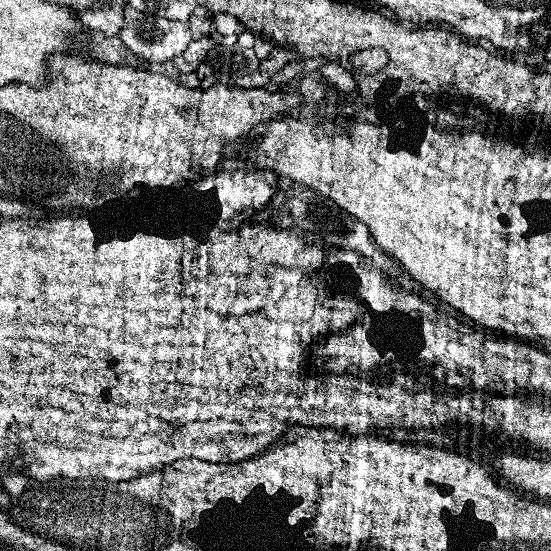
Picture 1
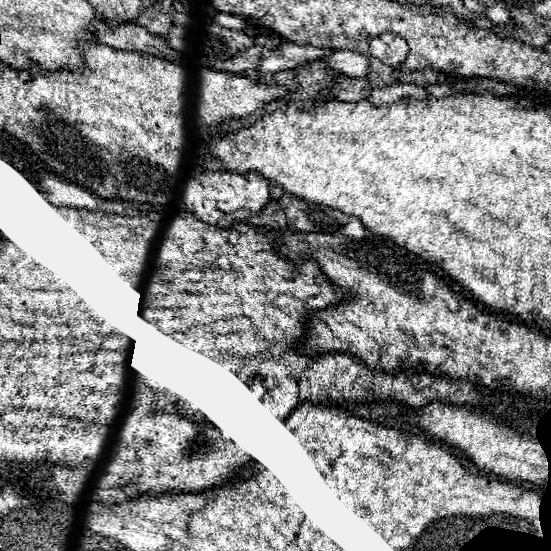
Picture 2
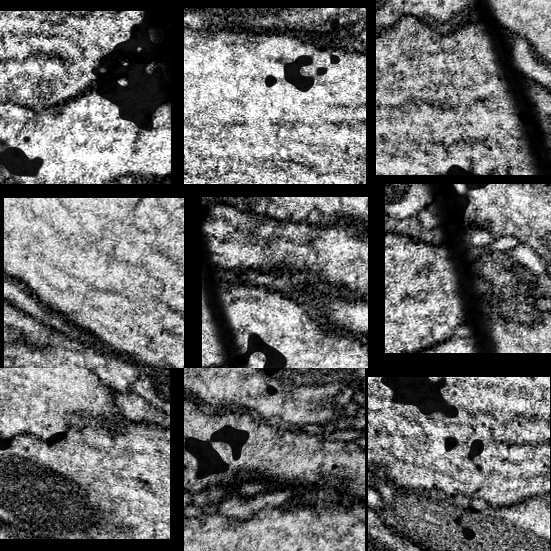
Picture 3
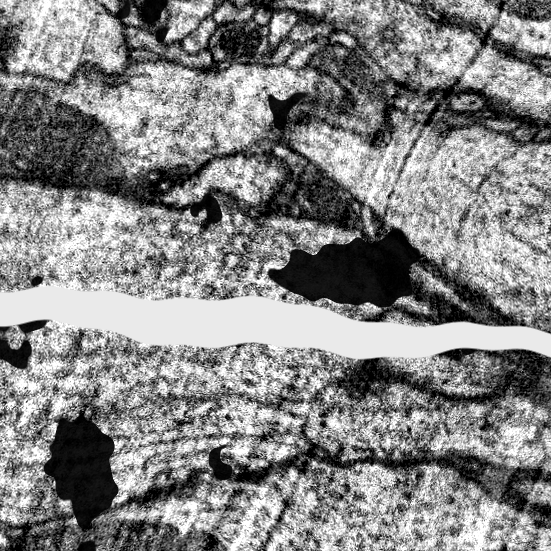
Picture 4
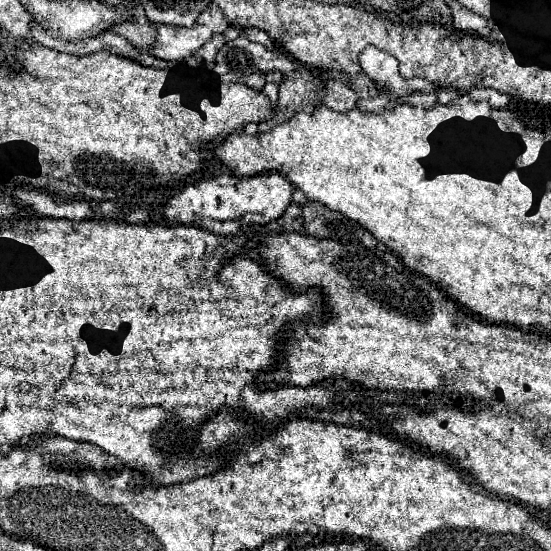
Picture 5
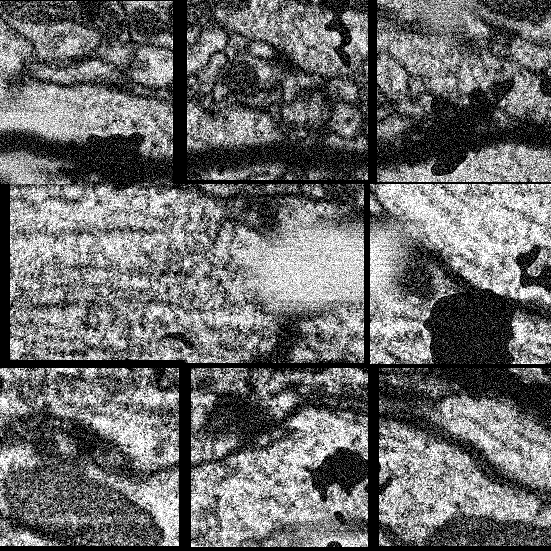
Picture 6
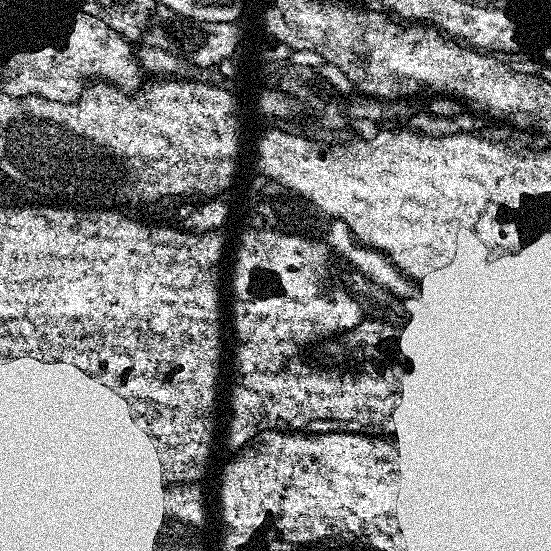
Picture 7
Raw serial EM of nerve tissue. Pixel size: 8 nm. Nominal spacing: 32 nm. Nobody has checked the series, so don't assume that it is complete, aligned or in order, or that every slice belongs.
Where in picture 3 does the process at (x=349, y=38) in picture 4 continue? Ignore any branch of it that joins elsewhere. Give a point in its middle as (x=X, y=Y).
(x=506, y=243)

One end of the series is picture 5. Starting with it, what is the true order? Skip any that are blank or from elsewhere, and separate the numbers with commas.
5, 6, 2, 1, 3, 7, 4

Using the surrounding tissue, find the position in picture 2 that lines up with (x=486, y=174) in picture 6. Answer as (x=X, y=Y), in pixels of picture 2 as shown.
(x=483, y=171)

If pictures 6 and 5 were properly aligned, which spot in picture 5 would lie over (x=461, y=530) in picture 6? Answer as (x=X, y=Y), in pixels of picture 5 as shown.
(x=450, y=541)

